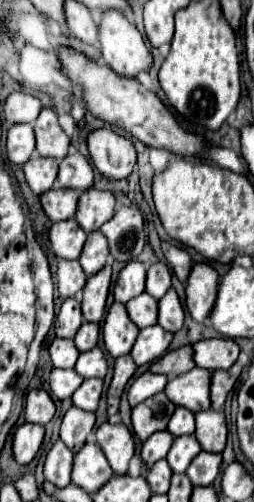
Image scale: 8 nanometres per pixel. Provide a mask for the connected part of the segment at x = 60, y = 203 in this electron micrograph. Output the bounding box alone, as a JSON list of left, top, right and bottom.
[40,189,78,221]

